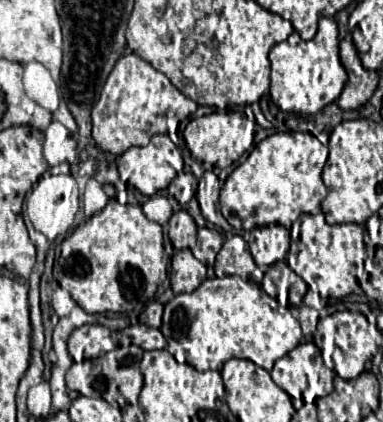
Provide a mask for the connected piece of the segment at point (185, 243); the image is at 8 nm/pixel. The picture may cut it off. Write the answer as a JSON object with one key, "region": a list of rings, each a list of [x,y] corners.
{"region":[[[185,209],[173,213],[173,217],[169,219],[166,233],[175,251],[191,249],[197,241],[197,225]]]}

